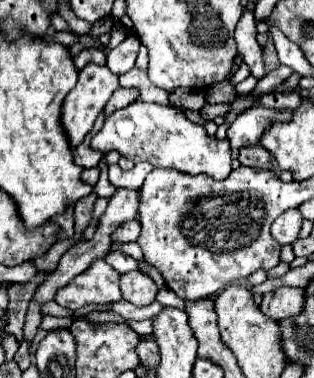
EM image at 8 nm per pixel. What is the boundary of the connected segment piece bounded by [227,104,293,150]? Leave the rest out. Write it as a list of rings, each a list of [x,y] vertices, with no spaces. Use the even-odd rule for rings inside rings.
[[[253,106],[245,112],[241,112],[233,124],[227,130],[227,140],[231,144],[231,148],[243,148],[249,144],[259,144],[263,132],[267,132],[267,128],[273,122],[283,122],[283,120],[291,120],[293,110],[283,110],[283,112],[275,112],[273,108],[263,108]]]

